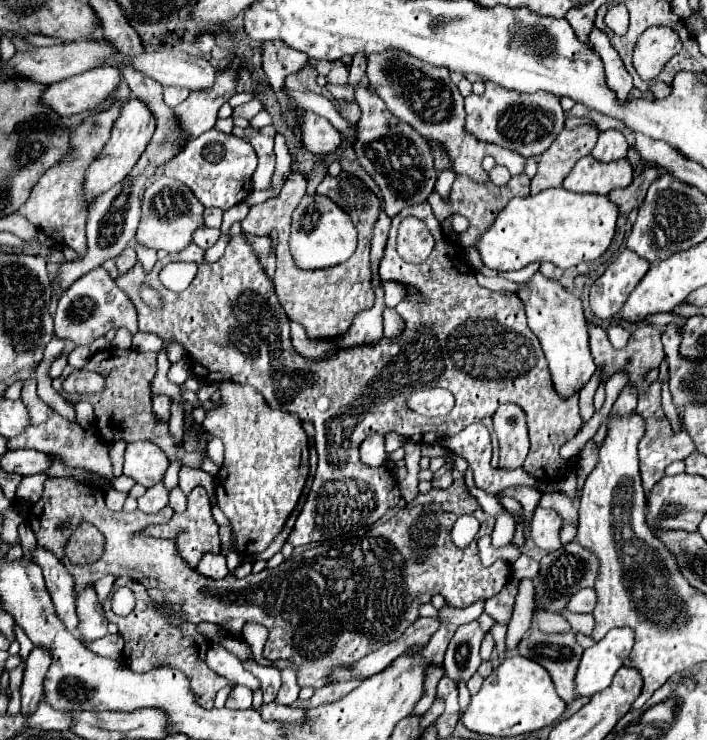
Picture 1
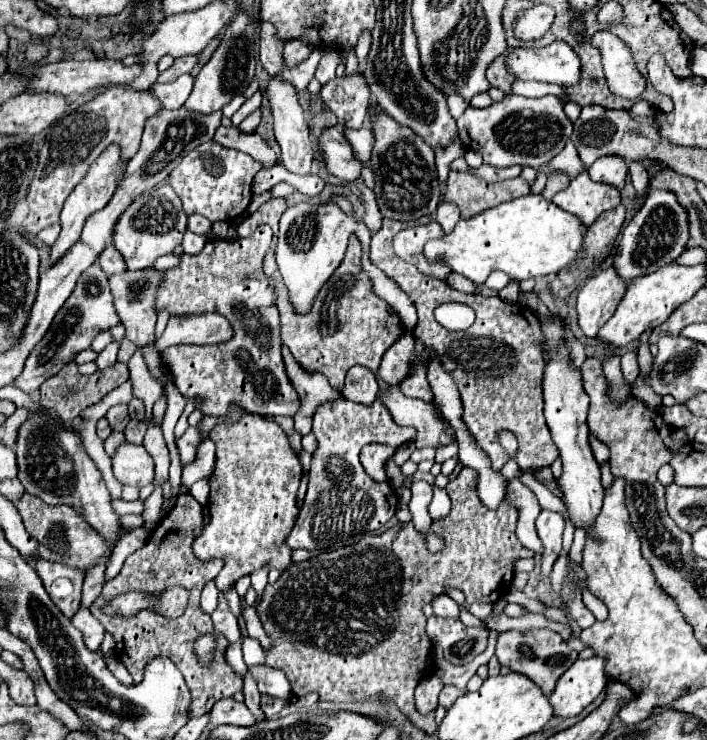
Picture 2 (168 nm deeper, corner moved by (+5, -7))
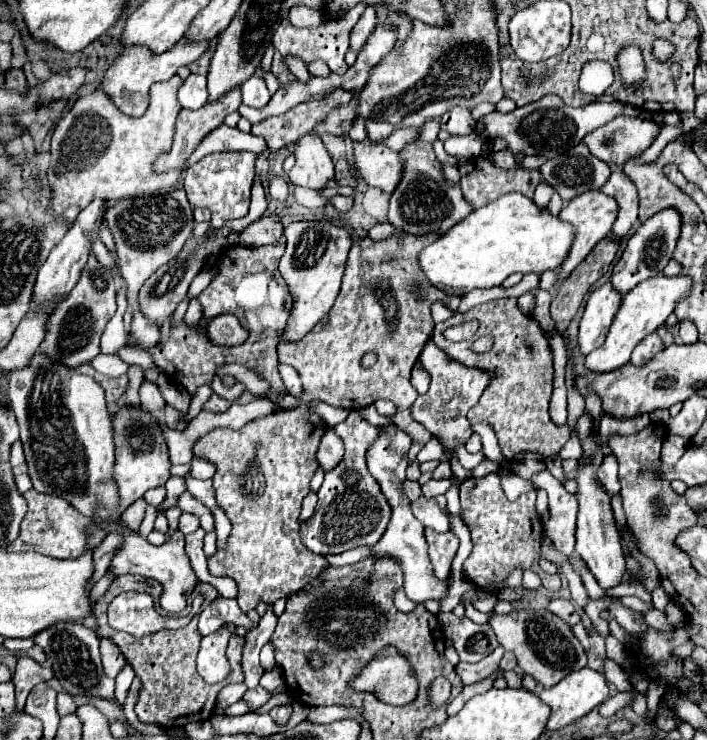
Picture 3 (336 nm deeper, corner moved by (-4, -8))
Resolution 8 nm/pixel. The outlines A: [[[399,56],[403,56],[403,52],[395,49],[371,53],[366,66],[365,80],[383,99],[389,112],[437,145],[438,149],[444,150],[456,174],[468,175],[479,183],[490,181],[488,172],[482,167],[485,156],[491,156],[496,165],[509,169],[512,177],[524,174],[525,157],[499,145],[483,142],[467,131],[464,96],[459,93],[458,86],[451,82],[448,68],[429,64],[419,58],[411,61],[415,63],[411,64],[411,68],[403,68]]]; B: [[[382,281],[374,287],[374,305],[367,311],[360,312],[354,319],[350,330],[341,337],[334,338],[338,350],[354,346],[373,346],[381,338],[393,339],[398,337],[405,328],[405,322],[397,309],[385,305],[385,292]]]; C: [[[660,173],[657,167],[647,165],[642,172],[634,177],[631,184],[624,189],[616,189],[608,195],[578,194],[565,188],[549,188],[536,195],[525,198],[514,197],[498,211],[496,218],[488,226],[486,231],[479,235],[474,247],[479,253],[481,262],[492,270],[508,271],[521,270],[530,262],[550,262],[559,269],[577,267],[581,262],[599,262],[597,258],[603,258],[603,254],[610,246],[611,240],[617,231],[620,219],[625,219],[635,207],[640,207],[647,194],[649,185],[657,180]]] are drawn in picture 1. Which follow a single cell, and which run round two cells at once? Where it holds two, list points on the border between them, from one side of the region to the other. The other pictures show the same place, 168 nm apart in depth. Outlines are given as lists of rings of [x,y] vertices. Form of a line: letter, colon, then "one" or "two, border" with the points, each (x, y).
A: one
B: two, border (386, 307), (382, 311), (384, 336)
C: two, border (608, 195), (607, 197), (616, 206), (620, 218)

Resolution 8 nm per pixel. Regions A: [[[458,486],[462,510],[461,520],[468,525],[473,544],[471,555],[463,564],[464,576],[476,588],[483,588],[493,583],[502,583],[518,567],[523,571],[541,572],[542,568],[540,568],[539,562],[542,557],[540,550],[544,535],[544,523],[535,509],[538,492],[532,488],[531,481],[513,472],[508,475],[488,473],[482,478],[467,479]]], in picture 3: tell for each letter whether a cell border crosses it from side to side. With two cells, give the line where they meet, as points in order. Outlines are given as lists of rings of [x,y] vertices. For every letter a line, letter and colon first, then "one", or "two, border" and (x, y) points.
A: two, border (500, 475), (501, 487), (509, 500), (513, 500), (521, 493), (532, 489)

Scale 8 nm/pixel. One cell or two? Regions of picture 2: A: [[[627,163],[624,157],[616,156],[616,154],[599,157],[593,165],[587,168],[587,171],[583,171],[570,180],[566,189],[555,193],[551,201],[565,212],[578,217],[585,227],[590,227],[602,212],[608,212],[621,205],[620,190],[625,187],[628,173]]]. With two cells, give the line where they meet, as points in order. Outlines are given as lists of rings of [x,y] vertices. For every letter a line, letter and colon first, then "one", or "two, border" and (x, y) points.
A: two, border (587, 171), (587, 174), (592, 179), (601, 183), (612, 184), (619, 190)

